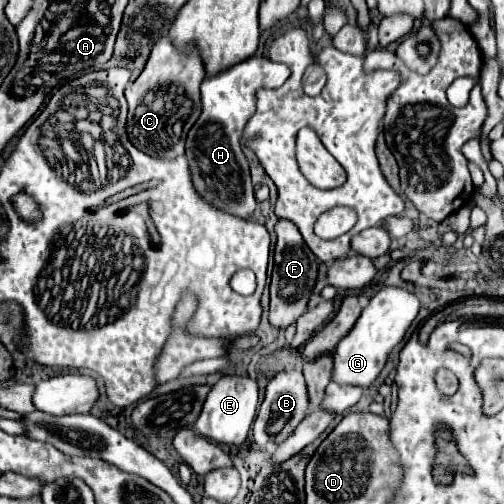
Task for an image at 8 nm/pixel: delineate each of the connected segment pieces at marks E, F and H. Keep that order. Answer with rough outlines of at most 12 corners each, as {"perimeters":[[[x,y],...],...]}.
{"perimeters":[[[224,375],[208,393],[196,433],[240,445],[258,407],[252,377]],[[292,221],[274,225],[270,323],[306,311],[318,259]],[[250,57],[202,83],[186,139],[192,185],[250,219],[258,201],[242,133],[256,91],[290,77]]]}

